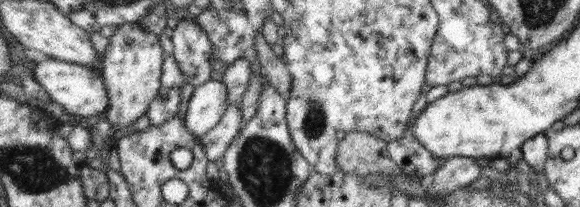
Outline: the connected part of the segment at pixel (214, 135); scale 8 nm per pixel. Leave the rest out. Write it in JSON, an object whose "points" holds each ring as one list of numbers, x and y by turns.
{"points":[[239,103,230,104,224,111,220,122,201,136,201,144,209,161,216,161,224,156,225,150,236,138,243,125]]}

